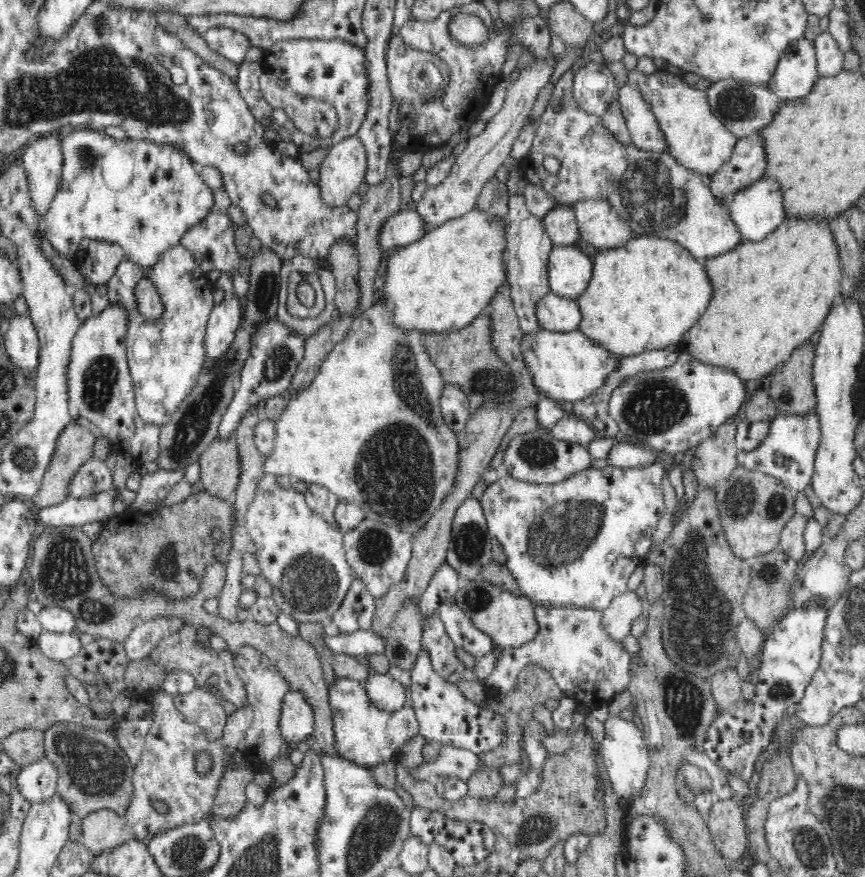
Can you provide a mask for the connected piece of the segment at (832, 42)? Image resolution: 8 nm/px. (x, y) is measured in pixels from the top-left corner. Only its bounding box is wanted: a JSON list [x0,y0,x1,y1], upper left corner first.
[814,32,844,77]

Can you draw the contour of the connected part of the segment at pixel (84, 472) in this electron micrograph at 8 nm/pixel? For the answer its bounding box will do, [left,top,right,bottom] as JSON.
[70,456,112,497]

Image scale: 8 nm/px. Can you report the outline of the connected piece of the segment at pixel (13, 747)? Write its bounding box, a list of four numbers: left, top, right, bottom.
[2,728,45,766]

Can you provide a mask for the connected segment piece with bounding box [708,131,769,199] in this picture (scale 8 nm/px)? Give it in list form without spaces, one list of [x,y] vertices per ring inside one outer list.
[[[763,132],[741,138],[734,156],[714,174],[713,182],[708,185],[718,196],[732,194],[740,187],[763,178],[769,170],[769,150]]]

